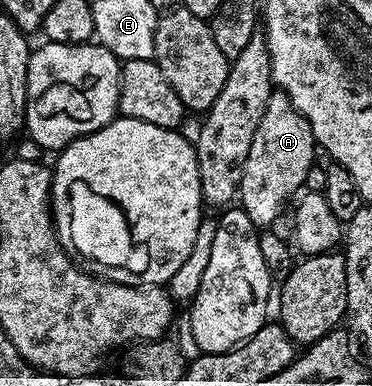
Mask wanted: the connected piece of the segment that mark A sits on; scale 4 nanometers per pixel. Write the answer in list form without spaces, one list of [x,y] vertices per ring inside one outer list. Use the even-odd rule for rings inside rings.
[[[275,90],[269,96],[263,118],[255,126],[251,150],[241,167],[239,206],[259,230],[269,230],[281,216],[285,203],[302,191],[307,174],[315,167],[315,141],[309,123],[295,110],[284,92]]]

